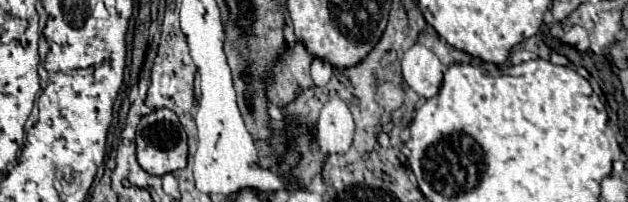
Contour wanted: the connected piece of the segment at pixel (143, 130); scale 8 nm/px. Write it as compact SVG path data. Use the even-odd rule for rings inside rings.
M157 109L141 117L141 123L137 125L137 159L151 175L165 175L187 165L187 135L171 109Z

